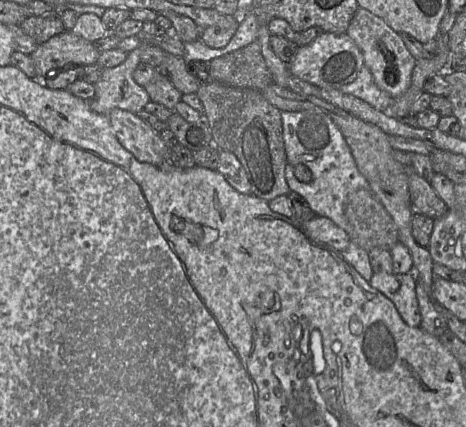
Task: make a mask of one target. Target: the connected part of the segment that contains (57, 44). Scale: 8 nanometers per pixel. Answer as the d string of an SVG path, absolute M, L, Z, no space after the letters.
M71 31L51 37L30 54L37 78L45 78L66 66L86 66L97 62L99 52L93 42Z

